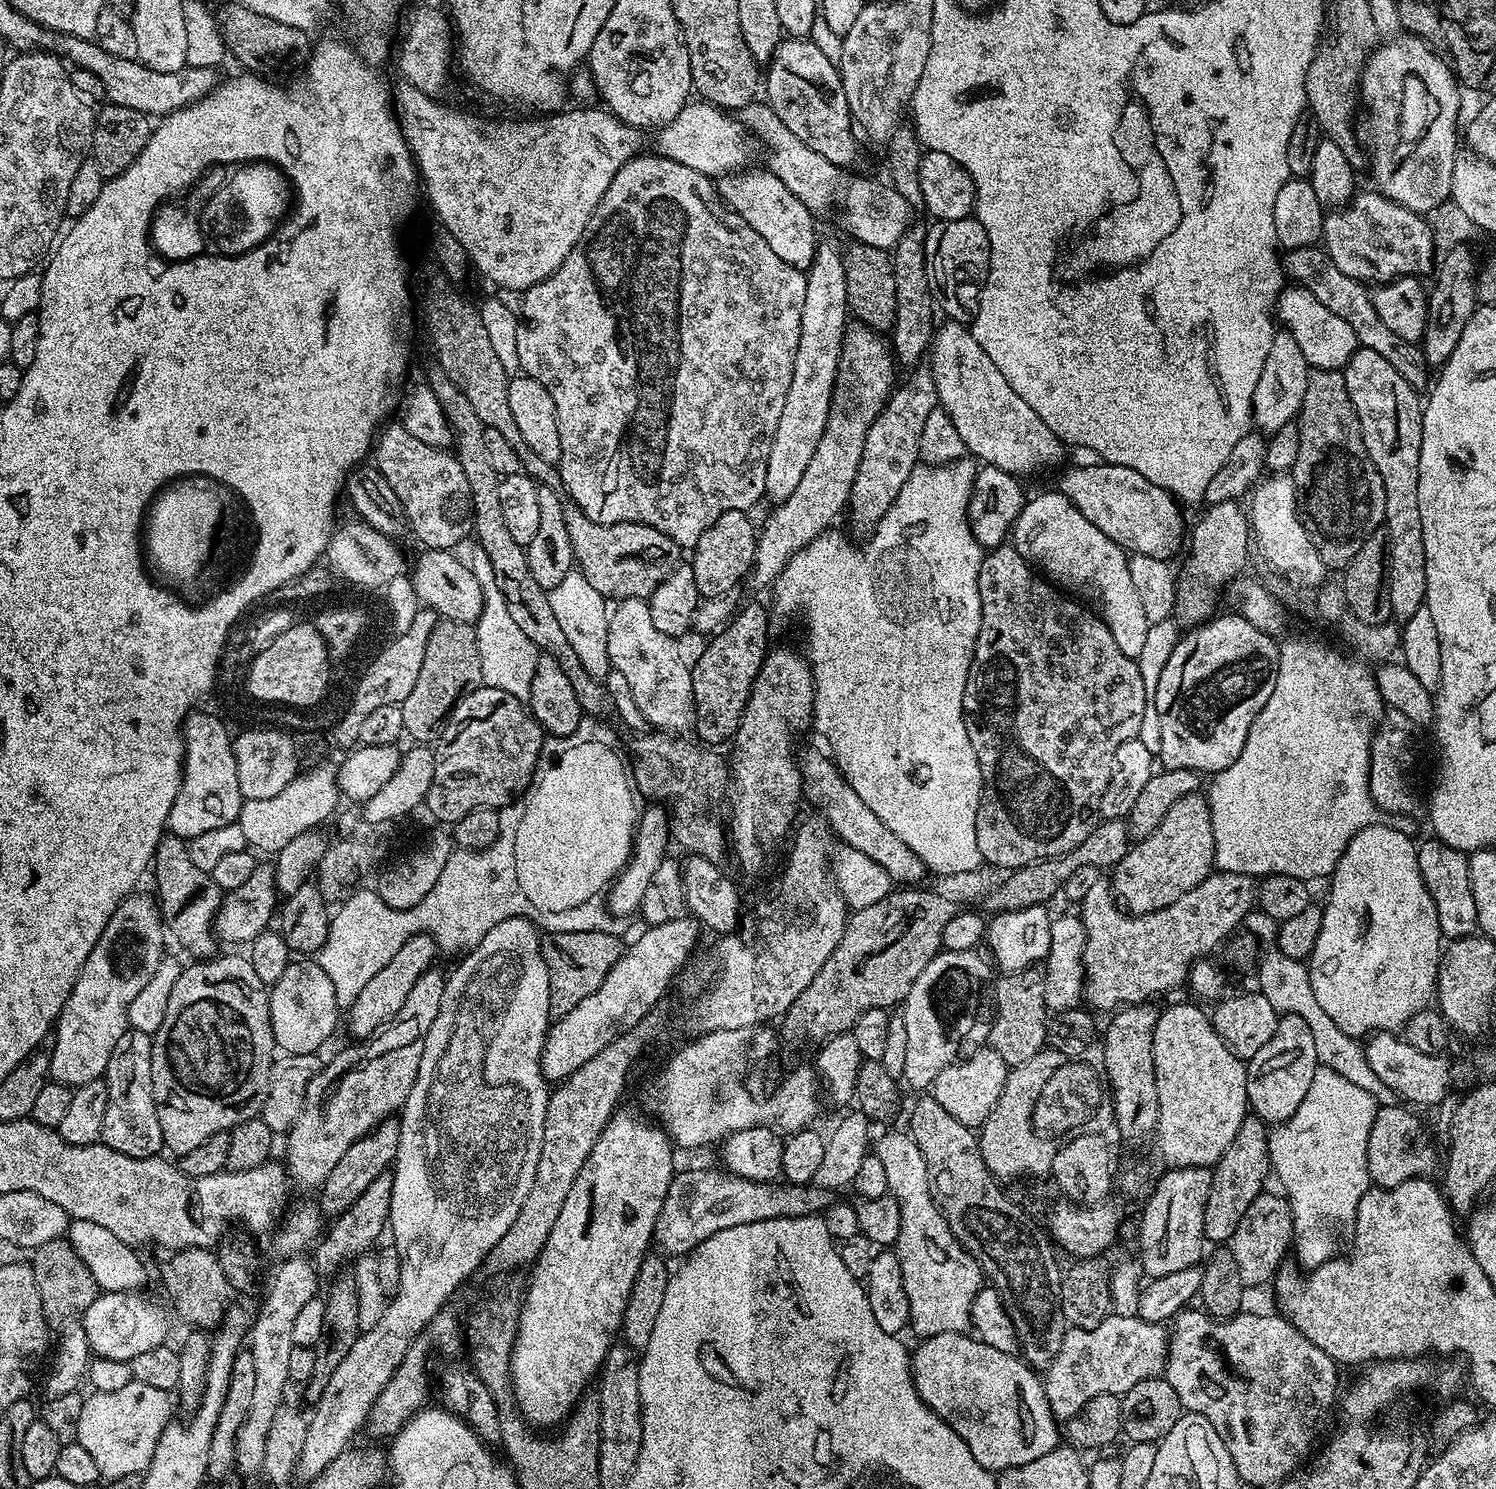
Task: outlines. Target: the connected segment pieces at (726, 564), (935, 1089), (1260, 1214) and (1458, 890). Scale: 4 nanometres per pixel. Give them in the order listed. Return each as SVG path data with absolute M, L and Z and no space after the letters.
M726 510L702 538L698 538L696 547L691 549L690 563L694 570L694 582L698 582L698 590L704 598L724 598L740 584L740 579L747 577L752 571L752 563L756 560L757 525L752 525L751 515L738 510Z
M985 1046L973 1056L946 1066L946 1070L934 1078L930 1094L942 1110L947 1110L951 1116L958 1118L958 1122L976 1130L983 1126L986 1118L990 1118L990 1110L994 1110L998 1098L1004 1093L1009 1071L1010 1065L991 1046Z
M1271 1190L1261 1192L1258 1198L1254 1198L1254 1202L1250 1202L1250 1210L1246 1210L1246 1214L1242 1214L1242 1222L1238 1222L1230 1241L1230 1251L1234 1254L1234 1262L1238 1262L1238 1274L1242 1274L1245 1289L1252 1290L1259 1284L1266 1283L1267 1280L1268 1283L1275 1281L1276 1273L1280 1271L1285 1263L1284 1255L1287 1252L1289 1255L1293 1244L1291 1204L1283 1195L1275 1196Z
M1435 838L1419 841L1416 853L1418 870L1422 870L1422 882L1430 898L1434 898L1434 910L1438 910L1441 937L1451 942L1473 935L1477 931L1478 909L1474 906L1474 890L1470 886L1468 856Z

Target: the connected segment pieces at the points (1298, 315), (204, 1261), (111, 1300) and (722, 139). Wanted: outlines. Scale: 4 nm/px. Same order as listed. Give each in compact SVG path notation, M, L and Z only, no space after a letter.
M1299 286L1285 287L1276 301L1274 312L1282 328L1294 336L1299 349L1305 355L1306 362L1312 368L1342 370L1356 353L1358 345L1354 330L1350 330L1350 326L1343 318L1338 318L1338 314L1326 310L1326 306L1322 306L1322 302L1318 302L1318 298L1310 294L1310 290Z
M181 1248L173 1251L164 1264L164 1288L176 1312L193 1329L212 1330L224 1319L230 1307L230 1289L215 1251L207 1248Z
M101 1291L94 1302L82 1313L84 1333L93 1357L131 1361L145 1350L154 1350L165 1343L168 1324L156 1304L147 1304L139 1291Z
M689 102L669 124L664 125L655 133L655 151L661 156L670 158L674 162L682 162L682 166L690 166L690 170L698 170L709 178L719 178L734 172L741 171L748 160L749 133L735 115L729 114L723 108L707 102Z

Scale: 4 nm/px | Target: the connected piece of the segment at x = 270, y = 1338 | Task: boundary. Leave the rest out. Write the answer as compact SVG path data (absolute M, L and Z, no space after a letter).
M307 1255L289 1256L276 1272L276 1277L268 1284L268 1293L260 1304L260 1313L255 1313L252 1327L246 1337L247 1347L254 1358L254 1402L250 1402L250 1410L242 1422L236 1435L235 1467L244 1472L259 1473L264 1466L266 1454L266 1438L270 1434L270 1426L276 1417L276 1411L285 1403L284 1387L290 1384L290 1354L293 1350L291 1335L293 1325L301 1313L302 1306L318 1296L316 1265Z

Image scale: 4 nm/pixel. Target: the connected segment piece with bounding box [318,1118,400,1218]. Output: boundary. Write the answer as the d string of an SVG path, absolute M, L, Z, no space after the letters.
M389 1118L381 1122L373 1132L368 1132L338 1158L334 1170L330 1170L328 1177L318 1189L318 1207L325 1217L335 1218L341 1216L374 1182L374 1178L385 1175L395 1165L398 1154L398 1138L400 1137L400 1121L396 1118Z

